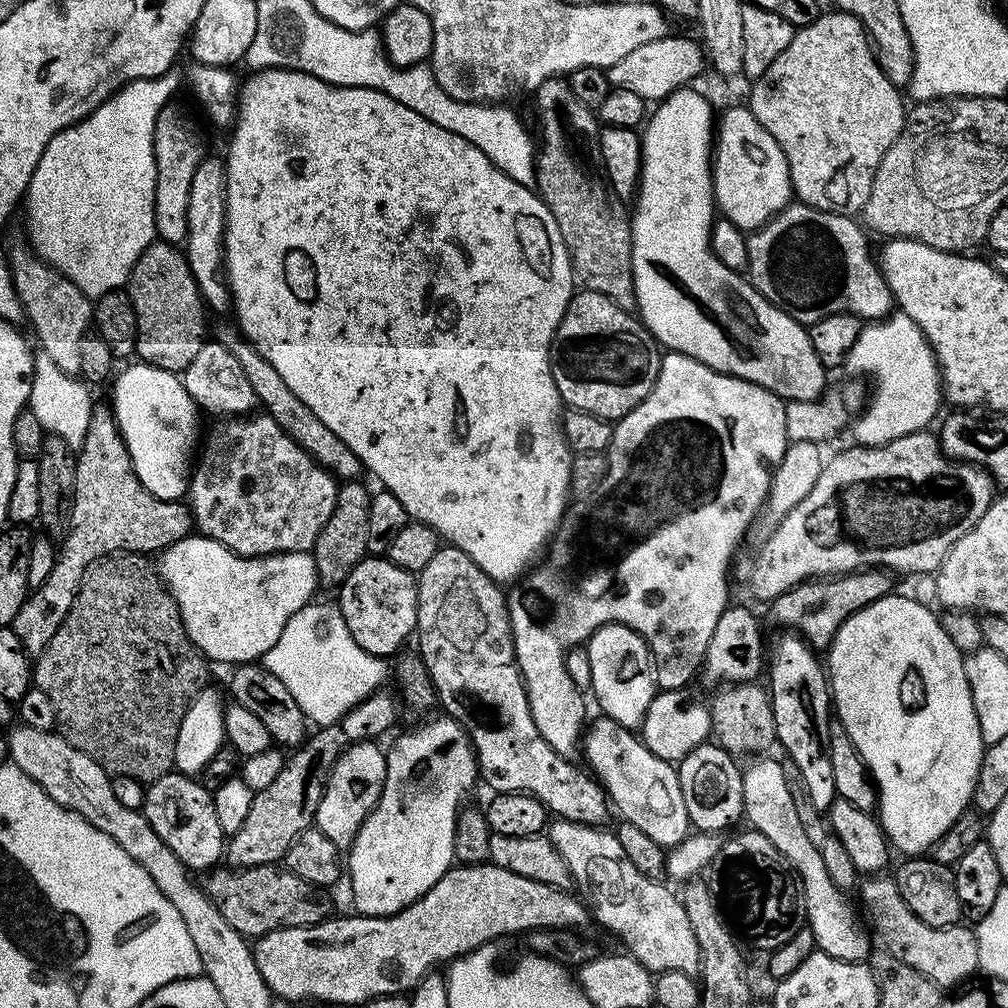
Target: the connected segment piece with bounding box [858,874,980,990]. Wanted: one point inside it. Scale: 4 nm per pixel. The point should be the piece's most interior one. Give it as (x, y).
(947, 956)

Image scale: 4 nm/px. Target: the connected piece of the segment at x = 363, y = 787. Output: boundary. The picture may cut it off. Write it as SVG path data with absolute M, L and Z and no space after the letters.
M376 742L349 744L334 762L328 785L322 794L322 802L318 802L315 827L320 828L322 834L326 834L326 838L330 838L330 842L342 850L351 848L362 822L372 813L373 806L382 794L388 757L385 749L380 749L378 745Z

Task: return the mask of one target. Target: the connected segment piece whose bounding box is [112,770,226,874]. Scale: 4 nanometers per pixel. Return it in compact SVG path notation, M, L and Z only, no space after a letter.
M173 770L147 787L139 780L125 776L113 776L112 785L118 802L122 802L122 806L130 806L130 810L135 812L142 809L150 826L154 826L154 834L158 834L158 838L162 838L162 842L174 850L185 868L200 874L221 863L226 852L226 834L218 823L218 814L212 801L213 793L199 779Z

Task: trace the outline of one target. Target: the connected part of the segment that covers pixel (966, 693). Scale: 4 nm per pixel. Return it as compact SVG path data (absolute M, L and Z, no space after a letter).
M893 594L883 596L878 602L858 610L838 630L831 648L826 652L826 675L830 681L830 691L834 705L834 716L842 722L846 734L854 742L854 746L862 754L868 771L876 779L876 789L880 792L878 805L878 819L887 834L891 847L900 854L924 854L932 845L954 826L954 822L972 804L972 791L976 788L976 779L980 769L980 760L984 757L986 747L982 734L978 730L978 714L974 714L974 698L970 694L970 682L966 678L964 669L965 653L960 652L958 646L950 640L943 630L941 617L931 612L924 604L911 600L908 596Z

